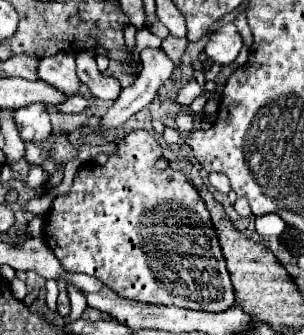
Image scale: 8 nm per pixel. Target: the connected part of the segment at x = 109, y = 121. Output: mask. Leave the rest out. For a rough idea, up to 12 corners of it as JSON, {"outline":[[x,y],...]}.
{"outline":[[144,48],[140,76],[100,118],[102,134],[154,100],[174,62]]}

